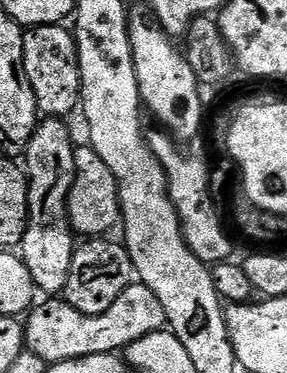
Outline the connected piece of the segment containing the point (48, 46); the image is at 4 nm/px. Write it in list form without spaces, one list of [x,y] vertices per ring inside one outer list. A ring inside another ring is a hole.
[[[53,25],[25,30],[18,48],[18,67],[41,116],[63,120],[64,115],[77,110],[80,78],[76,65],[76,47],[72,43],[72,32],[67,26]]]

